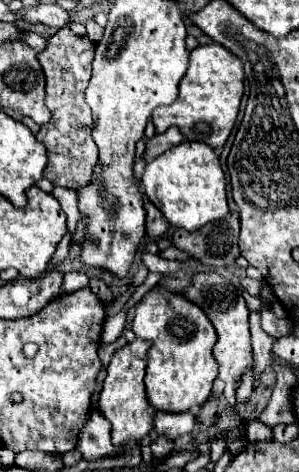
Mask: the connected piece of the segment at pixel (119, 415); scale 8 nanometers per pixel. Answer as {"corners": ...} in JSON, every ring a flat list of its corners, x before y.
{"corners":[[137,338,135,342,119,348,107,366,107,378,103,382,103,390,99,398,99,412,111,422,111,438,115,446,123,446,131,440,141,440,153,428,155,408,147,402,145,384,143,384,149,348,151,348,149,340]]}

